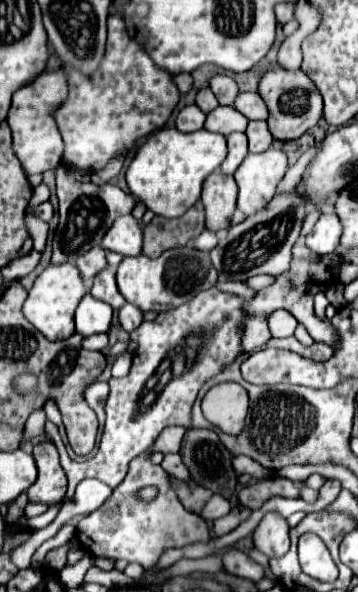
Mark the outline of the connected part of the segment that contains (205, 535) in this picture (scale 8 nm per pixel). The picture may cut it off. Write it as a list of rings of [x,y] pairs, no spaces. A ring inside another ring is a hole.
[[[168,426],[162,430],[160,438],[140,456],[136,456],[130,462],[130,470],[126,478],[122,480],[120,486],[114,488],[110,498],[98,508],[94,514],[84,516],[76,524],[76,536],[80,544],[94,556],[110,556],[114,560],[128,560],[128,562],[138,562],[144,568],[150,568],[158,562],[160,554],[168,548],[182,548],[186,544],[196,544],[196,542],[208,542],[210,532],[202,516],[188,512],[178,496],[176,490],[172,488],[170,474],[162,470],[162,466],[152,464],[150,456],[154,452],[178,452],[180,442],[184,436],[182,426]],[[144,486],[156,486],[158,494],[152,500],[142,500],[138,492]]]

